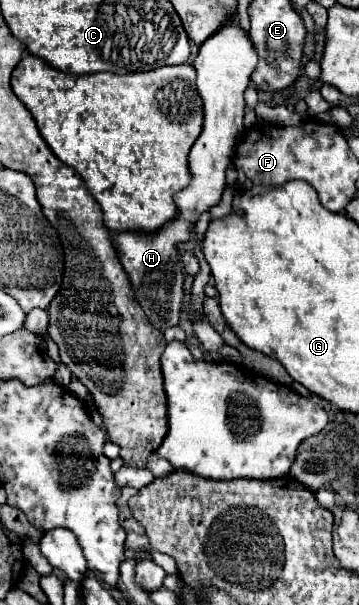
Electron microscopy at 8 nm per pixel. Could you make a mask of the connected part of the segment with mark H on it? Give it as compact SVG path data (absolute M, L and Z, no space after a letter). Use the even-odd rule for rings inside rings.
M231 20L215 36L203 42L193 66L197 70L197 90L199 96L203 98L205 122L201 136L197 138L197 142L189 152L191 182L185 190L177 192L173 198L177 204L177 216L151 234L119 232L111 236L113 246L117 250L117 258L129 276L133 298L143 308L149 324L161 332L179 324L183 296L185 296L183 266L181 260L177 258L179 246L189 240L199 216L207 212L211 206L217 206L221 202L221 194L225 190L225 170L233 158L235 146L243 132L243 108L245 108L243 92L249 86L255 64L257 56L255 50L251 48L251 40L239 28L237 20Z

